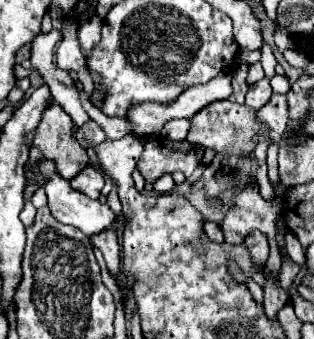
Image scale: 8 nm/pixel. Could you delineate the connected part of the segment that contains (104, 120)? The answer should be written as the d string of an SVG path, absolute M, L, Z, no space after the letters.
M80 90L80 102L82 102L82 108L88 112L88 116L104 130L104 134L108 138L122 138L126 134L132 132L132 126L126 118L118 118L118 116L106 116L104 112L100 112L92 102L90 102L90 96Z

